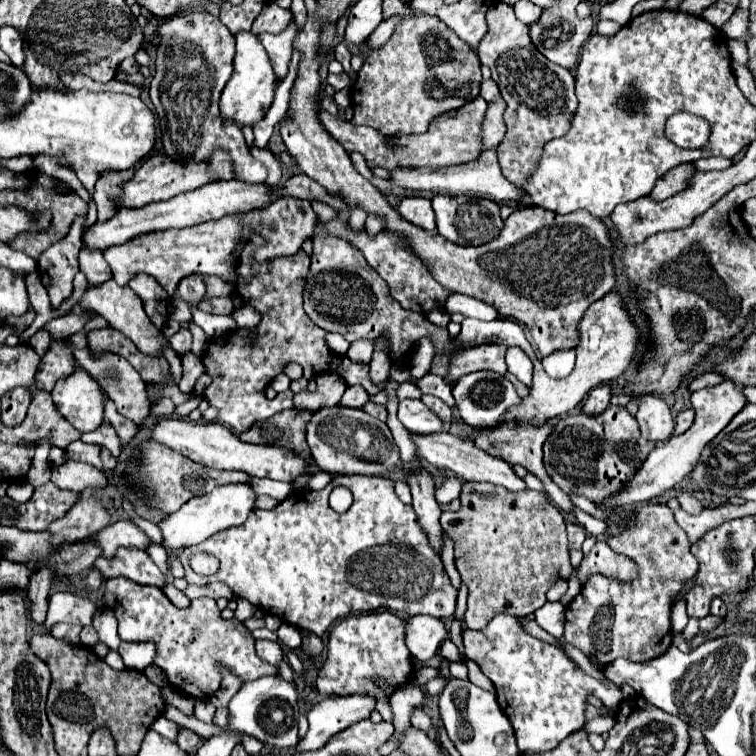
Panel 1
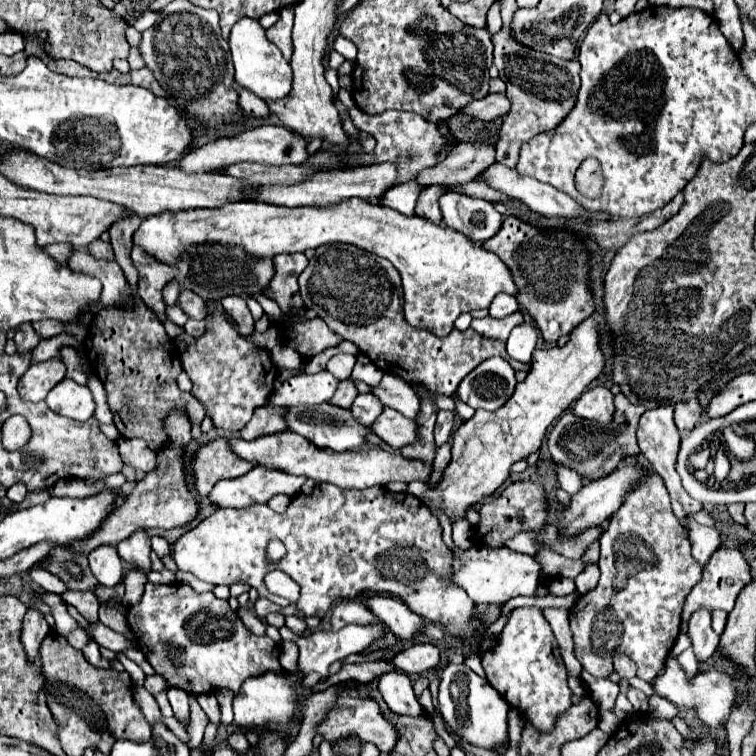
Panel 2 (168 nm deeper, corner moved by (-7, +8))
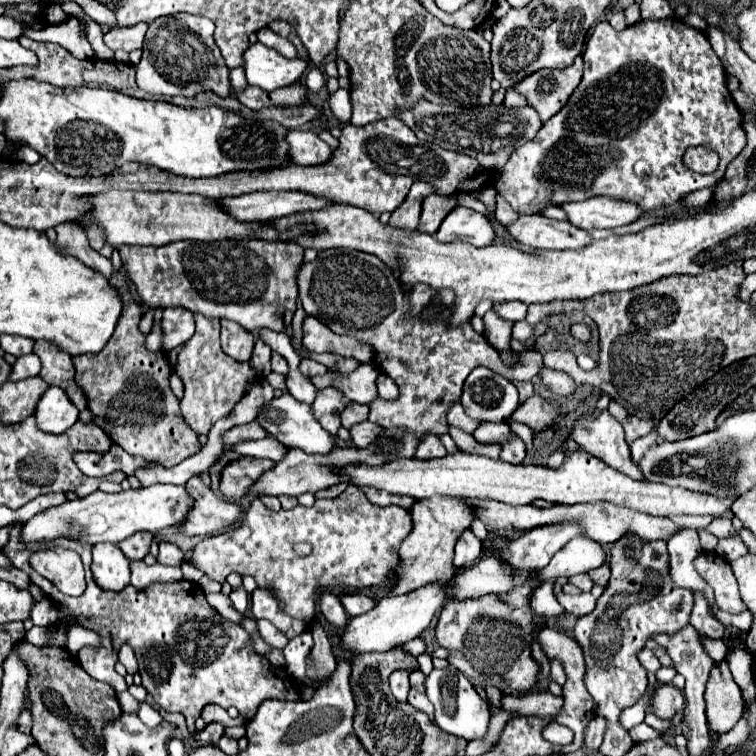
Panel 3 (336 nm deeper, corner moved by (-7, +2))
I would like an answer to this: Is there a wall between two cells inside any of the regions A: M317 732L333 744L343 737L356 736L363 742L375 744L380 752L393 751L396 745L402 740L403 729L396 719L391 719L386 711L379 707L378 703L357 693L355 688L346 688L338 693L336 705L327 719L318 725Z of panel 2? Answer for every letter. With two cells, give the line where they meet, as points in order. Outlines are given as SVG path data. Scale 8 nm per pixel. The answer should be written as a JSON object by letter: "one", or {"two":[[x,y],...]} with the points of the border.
{"A":"one"}

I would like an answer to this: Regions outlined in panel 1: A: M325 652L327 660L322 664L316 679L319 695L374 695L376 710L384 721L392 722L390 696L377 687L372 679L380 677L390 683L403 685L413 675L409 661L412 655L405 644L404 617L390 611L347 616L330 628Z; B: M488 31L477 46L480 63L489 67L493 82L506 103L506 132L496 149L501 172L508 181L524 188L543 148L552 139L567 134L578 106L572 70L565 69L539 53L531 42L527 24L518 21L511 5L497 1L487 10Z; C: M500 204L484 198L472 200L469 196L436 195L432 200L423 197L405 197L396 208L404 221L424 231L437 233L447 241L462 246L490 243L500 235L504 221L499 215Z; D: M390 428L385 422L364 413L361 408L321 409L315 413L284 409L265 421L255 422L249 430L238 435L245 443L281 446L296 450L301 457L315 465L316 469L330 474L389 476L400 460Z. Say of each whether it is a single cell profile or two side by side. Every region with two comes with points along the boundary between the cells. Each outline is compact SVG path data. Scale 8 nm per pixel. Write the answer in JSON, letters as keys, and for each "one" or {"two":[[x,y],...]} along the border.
{"A":"one","B":"one","C":{"two":[[432,200],[431,207],[435,217],[435,232]]},"D":{"two":[[312,414],[304,430],[312,462]]}}

